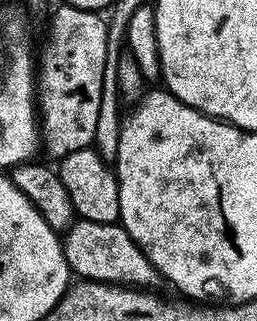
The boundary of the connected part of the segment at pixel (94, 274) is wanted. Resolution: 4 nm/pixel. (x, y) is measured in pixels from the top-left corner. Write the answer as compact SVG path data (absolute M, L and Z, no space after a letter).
M82 218L76 219L75 223L67 229L62 241L67 265L79 280L96 280L102 284L122 284L128 288L144 290L154 289L155 283L160 283L161 277L159 271L153 266L153 262L149 262L149 258L145 258L141 246L137 246L137 242L133 242L133 238L129 238L123 225L118 222L106 224L105 222L89 222Z

